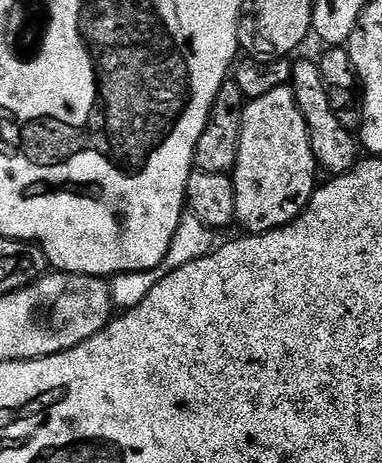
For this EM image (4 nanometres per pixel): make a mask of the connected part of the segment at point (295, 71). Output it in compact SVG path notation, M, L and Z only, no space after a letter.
M307 58L301 59L300 62L296 61L291 67L289 85L297 100L297 108L301 108L301 116L305 116L305 124L318 169L328 170L328 175L331 176L350 172L355 163L360 161L361 146L356 135L341 124L339 114L333 108L333 104L329 104L329 92L319 71L318 61L310 62Z

